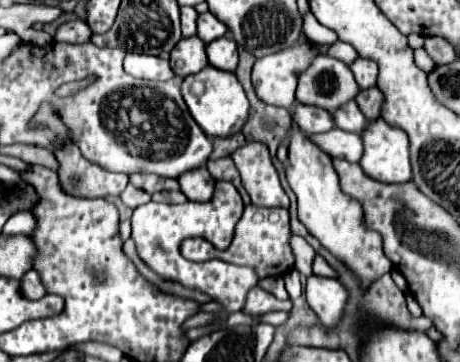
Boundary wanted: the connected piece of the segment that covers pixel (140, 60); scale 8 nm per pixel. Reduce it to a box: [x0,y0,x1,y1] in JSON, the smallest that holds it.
[125,53,175,81]

